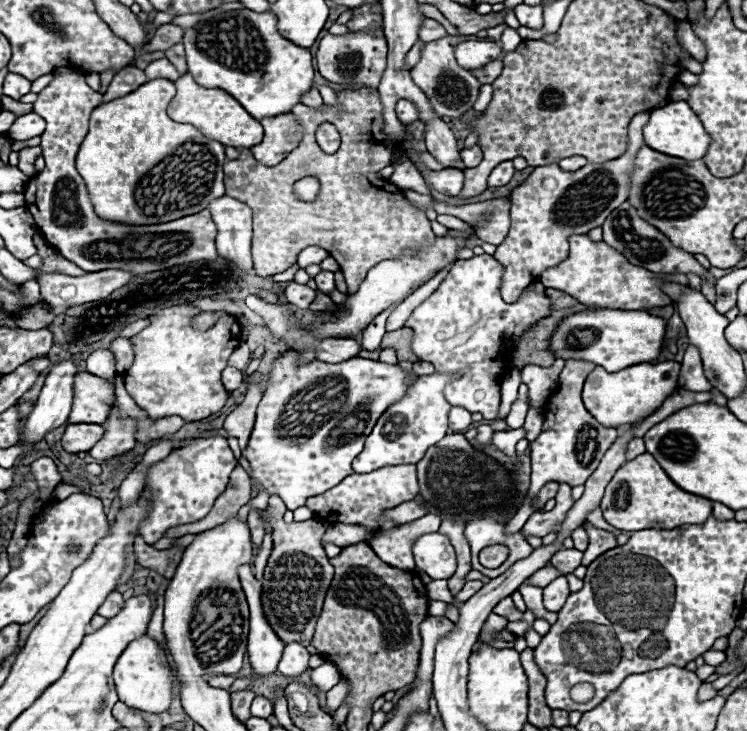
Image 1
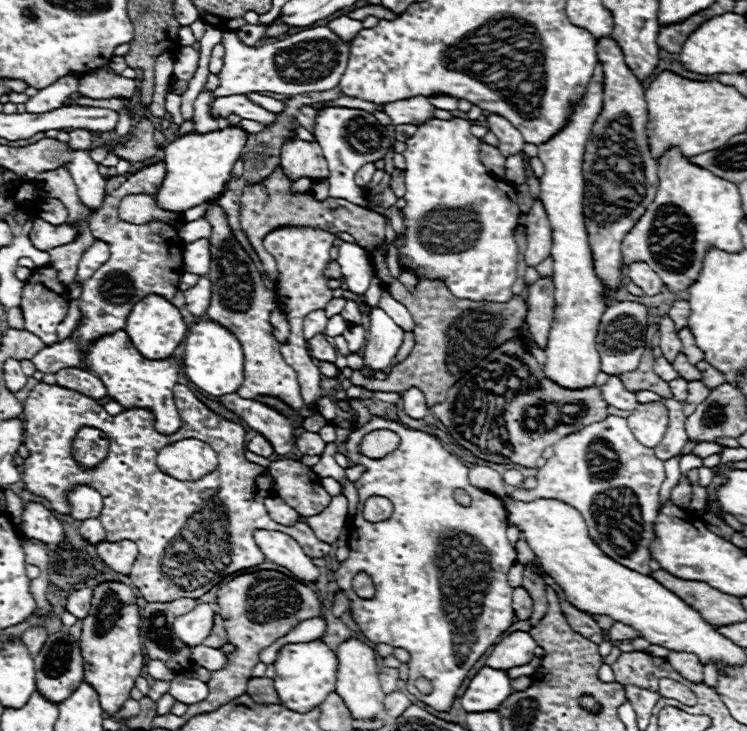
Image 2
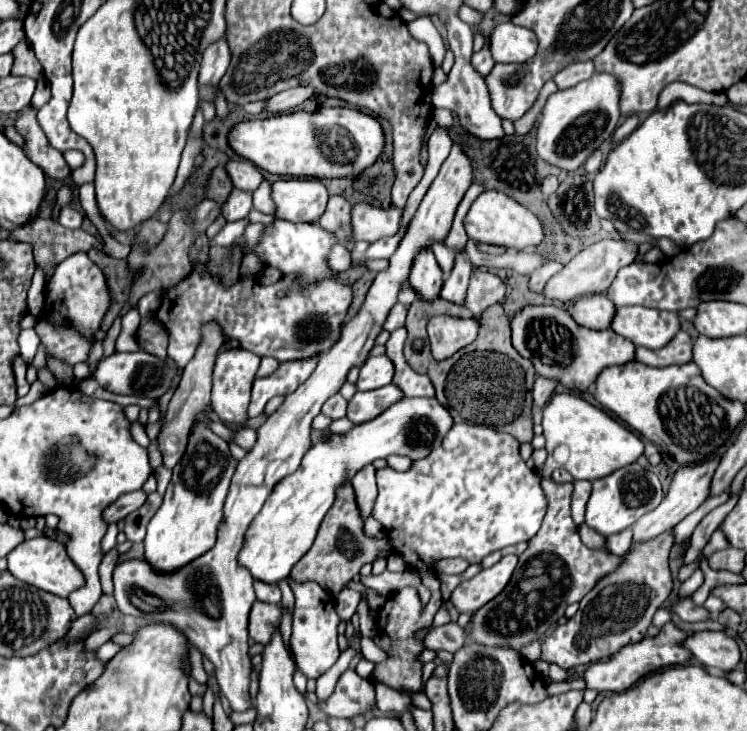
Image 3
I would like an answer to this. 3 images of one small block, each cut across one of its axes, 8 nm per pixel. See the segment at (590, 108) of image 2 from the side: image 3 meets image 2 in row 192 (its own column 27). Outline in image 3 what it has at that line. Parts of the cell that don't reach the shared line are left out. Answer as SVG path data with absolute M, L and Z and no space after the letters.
M32 538L32 540L24 540L20 546L16 546L10 554L8 554L8 570L22 582L36 586L40 590L52 592L56 596L68 598L68 594L72 590L78 590L78 586L84 584L84 576L80 574L78 566L68 558L64 544L60 544L54 538Z

